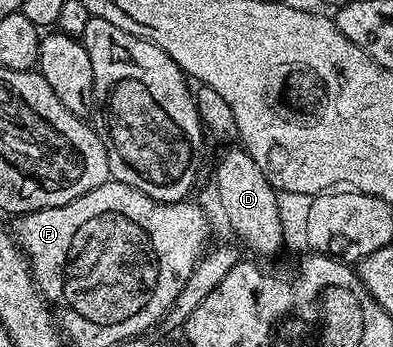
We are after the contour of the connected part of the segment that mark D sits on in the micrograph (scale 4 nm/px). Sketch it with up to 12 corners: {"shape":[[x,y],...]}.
{"shape":[[244,148],[217,166],[217,198],[253,254],[285,242],[265,171]]}

